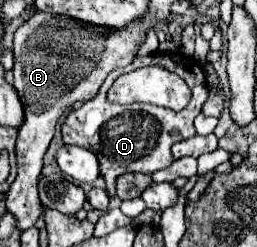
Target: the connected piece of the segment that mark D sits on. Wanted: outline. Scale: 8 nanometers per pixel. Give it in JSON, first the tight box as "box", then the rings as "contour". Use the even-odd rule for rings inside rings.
{"box":[62,52,208,196],"contour":[[[154,52],[152,56],[136,56],[128,68],[144,68],[148,64],[156,64],[166,68],[168,72],[178,74],[192,88],[192,100],[184,110],[172,112],[168,108],[158,108],[152,104],[126,104],[126,106],[110,104],[106,100],[106,90],[108,90],[108,78],[106,78],[98,94],[92,100],[86,100],[80,108],[72,110],[62,124],[62,138],[66,144],[88,148],[98,156],[100,172],[102,172],[102,178],[106,180],[106,190],[110,196],[116,196],[114,182],[120,174],[126,174],[126,172],[152,174],[156,170],[168,168],[174,162],[172,150],[170,150],[172,144],[196,134],[192,122],[200,114],[202,104],[208,98],[208,84],[206,84],[204,70],[194,58],[184,56],[180,52],[176,54]]]}

